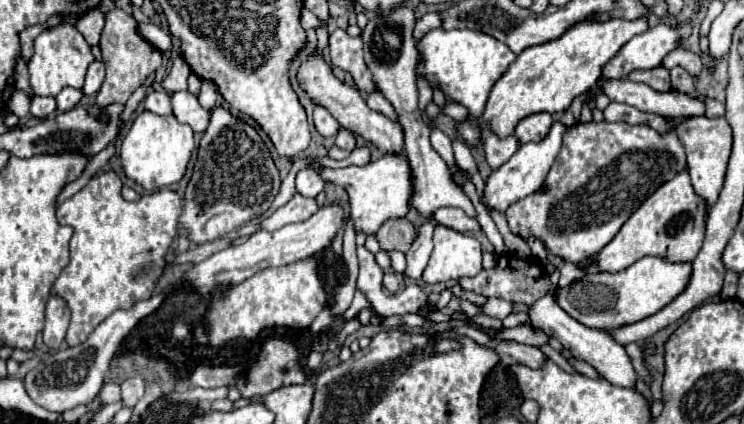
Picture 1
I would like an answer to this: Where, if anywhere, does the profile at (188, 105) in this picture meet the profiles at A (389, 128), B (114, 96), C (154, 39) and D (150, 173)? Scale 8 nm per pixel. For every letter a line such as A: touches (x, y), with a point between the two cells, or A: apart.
A: apart
B: apart
C: apart
D: touches (184, 124)

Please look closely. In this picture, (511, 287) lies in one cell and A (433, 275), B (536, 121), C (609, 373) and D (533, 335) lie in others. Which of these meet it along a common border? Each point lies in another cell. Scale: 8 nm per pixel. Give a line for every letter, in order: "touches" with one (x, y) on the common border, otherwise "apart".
A: touches (469, 276)
B: apart
C: touches (543, 294)
D: apart

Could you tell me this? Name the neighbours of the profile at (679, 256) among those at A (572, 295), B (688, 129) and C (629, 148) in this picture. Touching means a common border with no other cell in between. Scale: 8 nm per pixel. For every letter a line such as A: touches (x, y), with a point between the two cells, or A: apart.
A: touches (638, 260)
B: touches (696, 193)
C: touches (636, 210)

